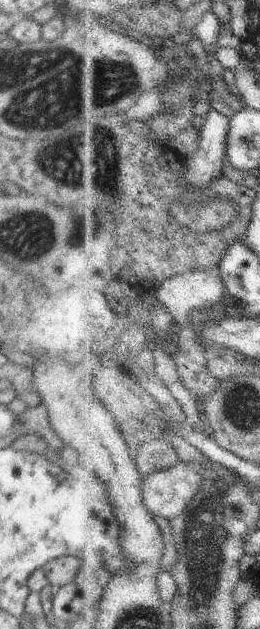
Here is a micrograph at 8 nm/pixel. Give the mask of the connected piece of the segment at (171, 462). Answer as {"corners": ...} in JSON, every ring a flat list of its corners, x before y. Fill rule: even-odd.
{"corners":[[165,440,146,442,137,454,137,466,144,477,170,469,181,462,177,448]]}

